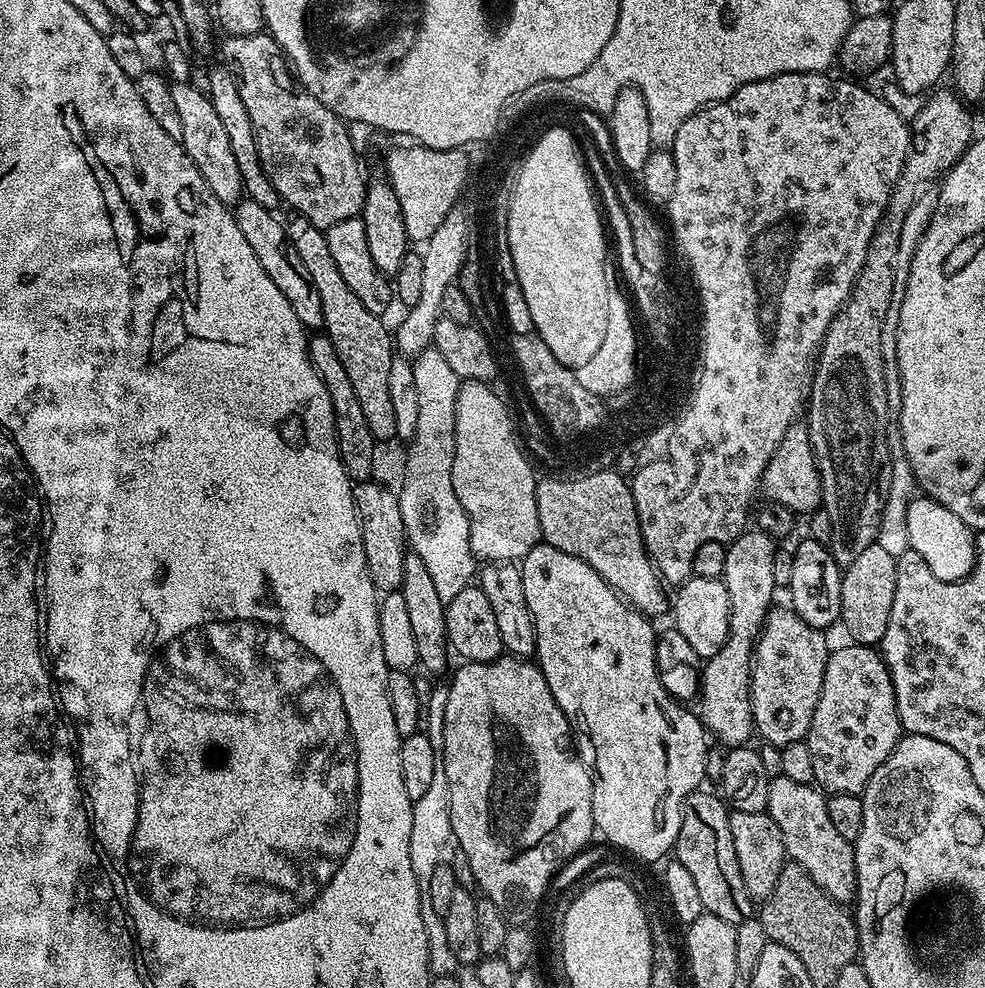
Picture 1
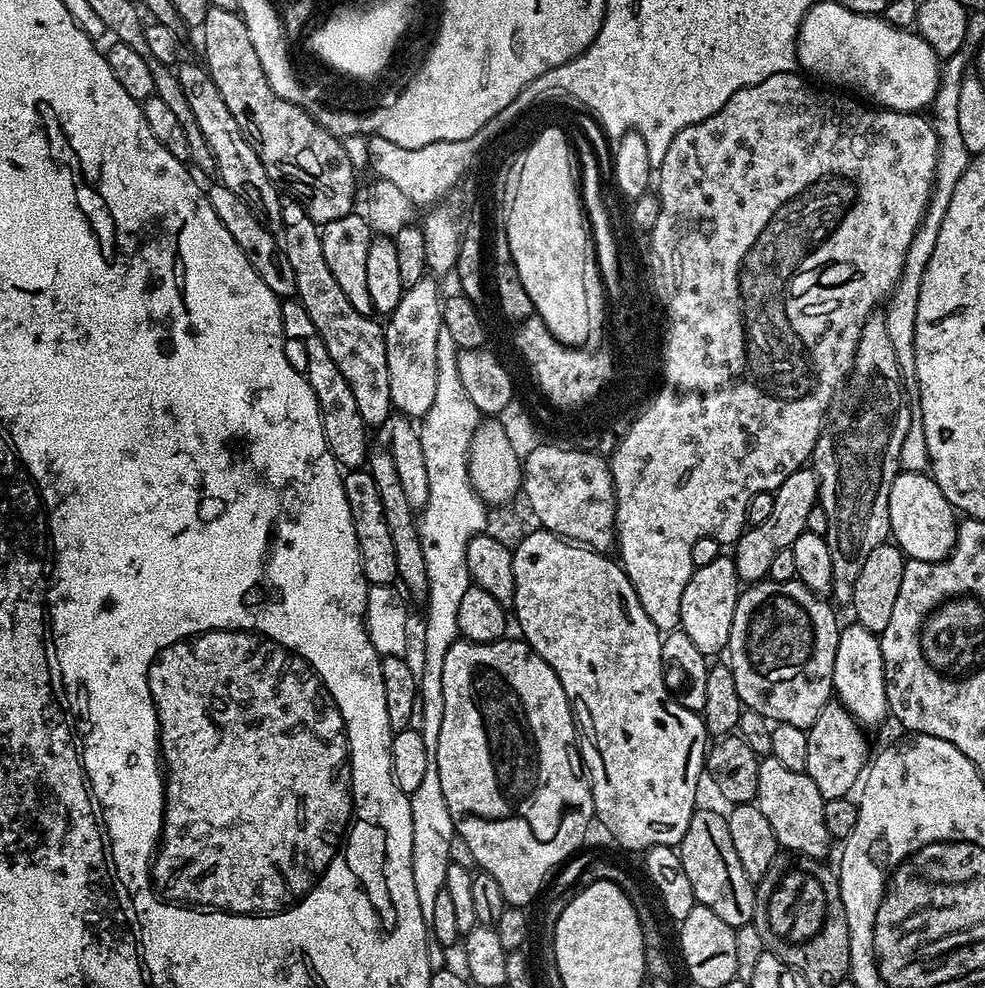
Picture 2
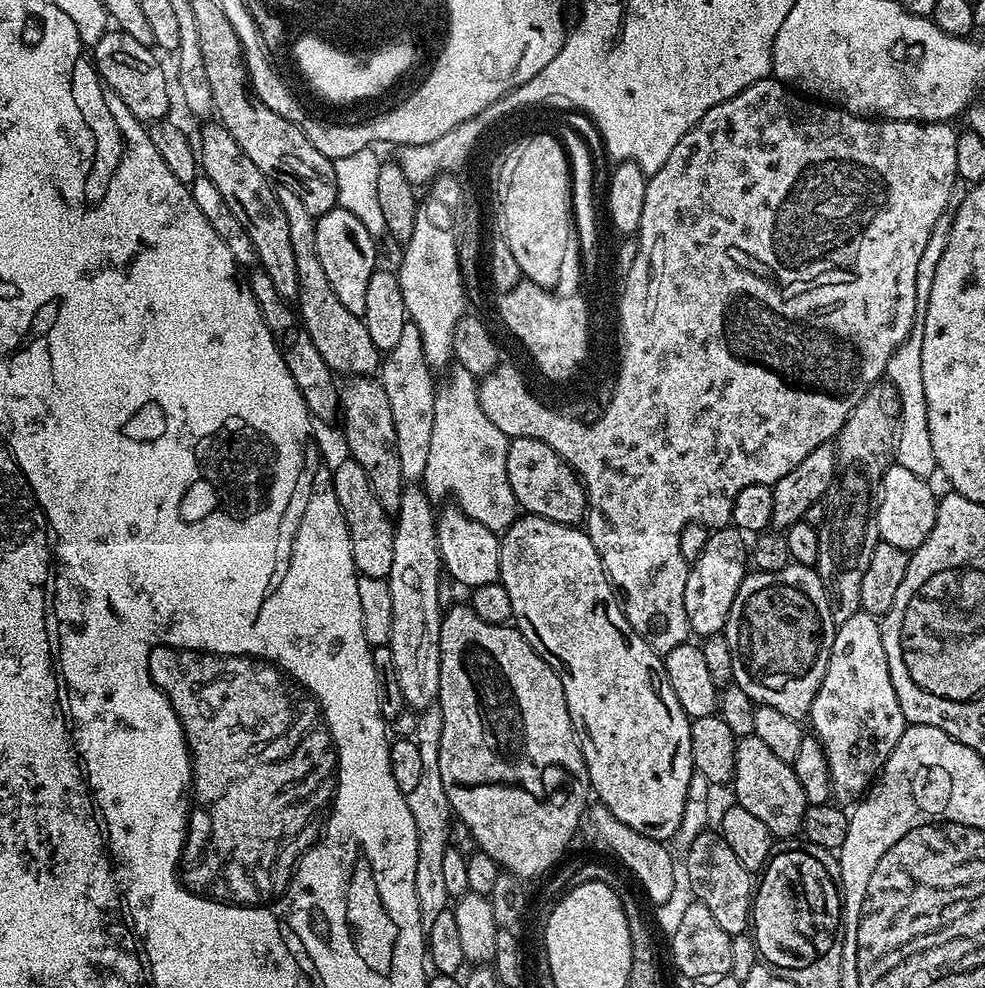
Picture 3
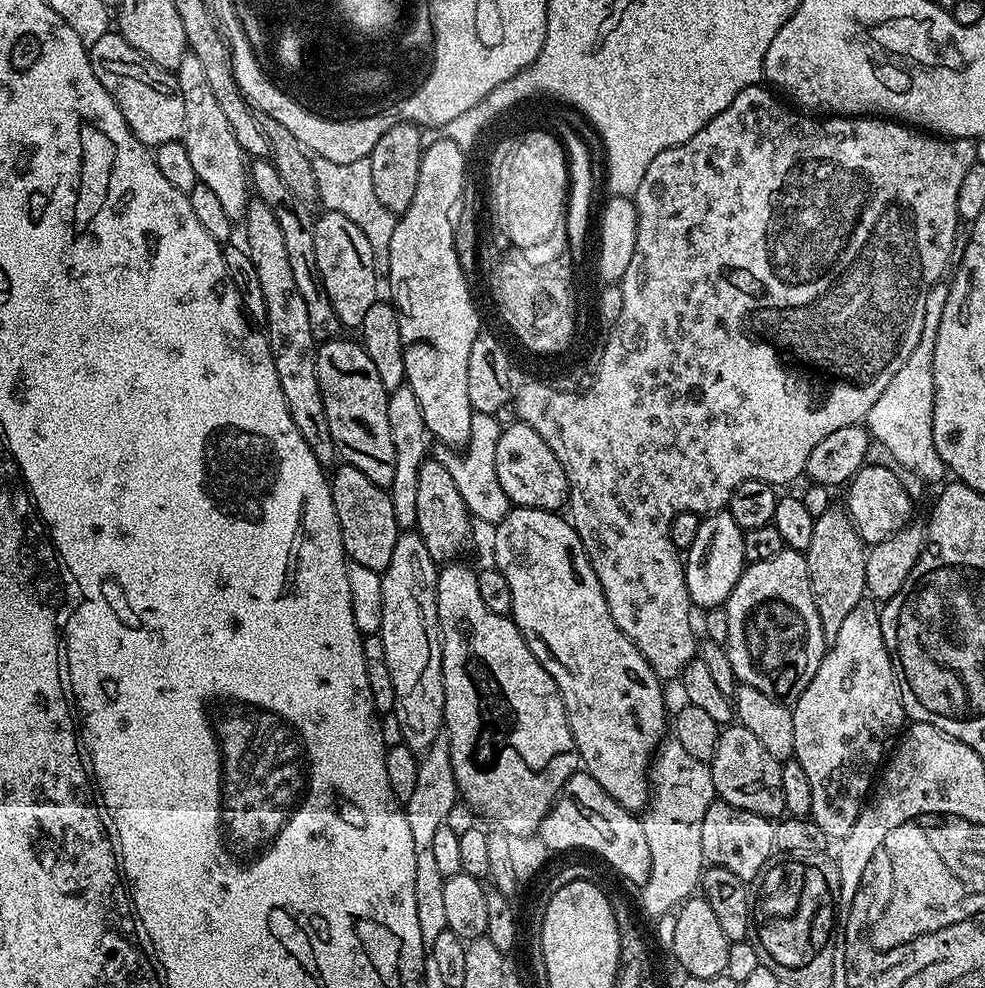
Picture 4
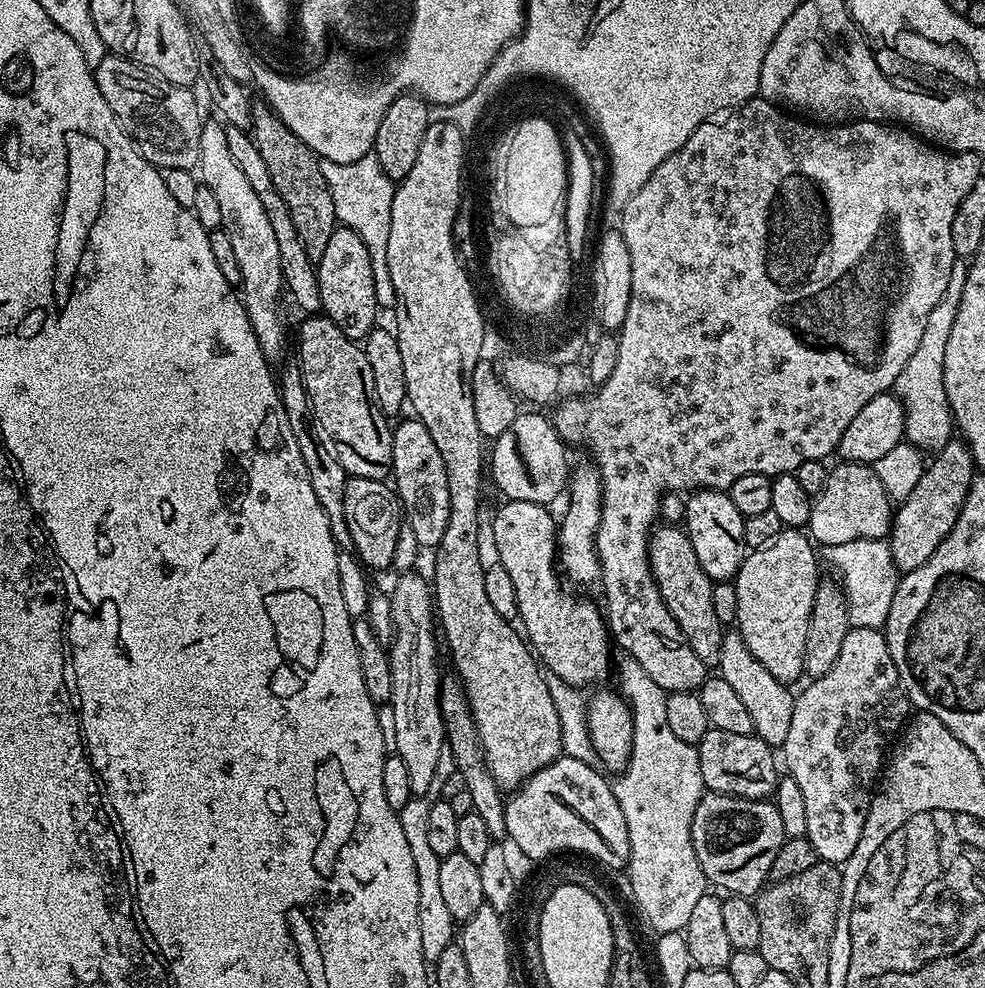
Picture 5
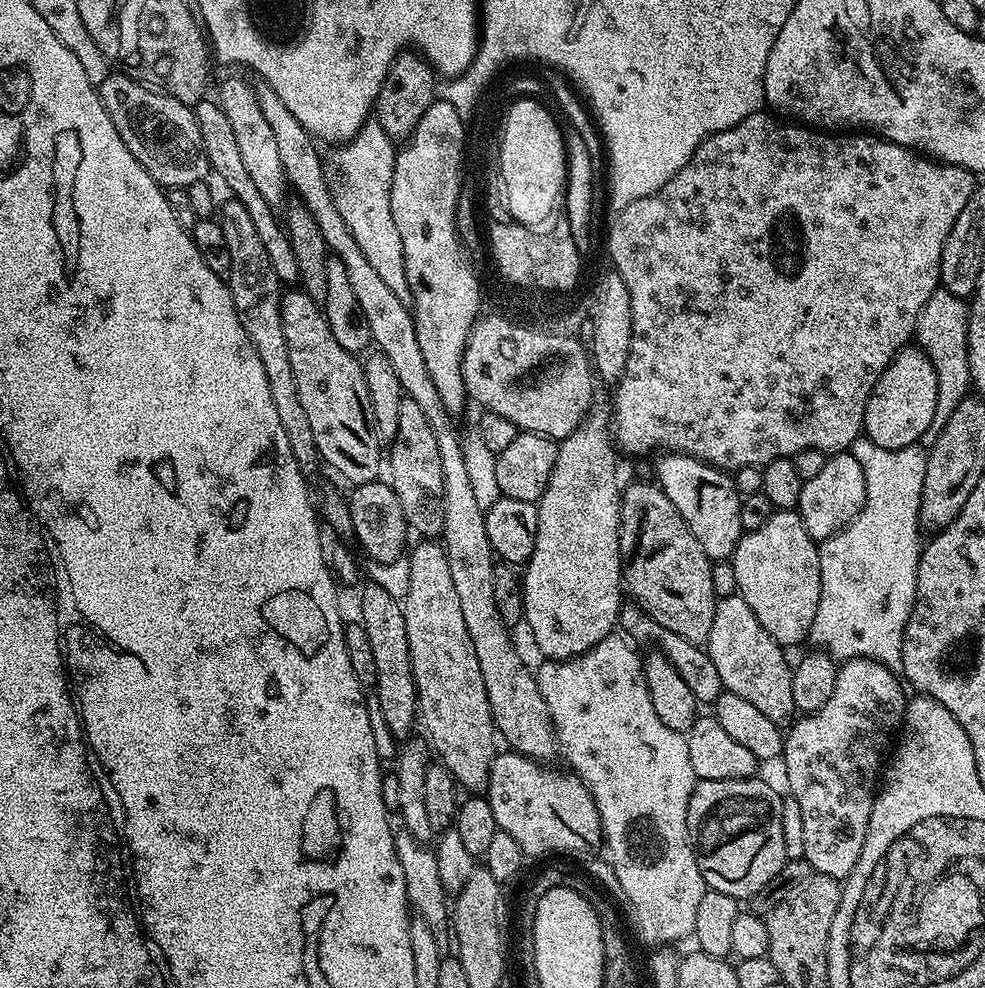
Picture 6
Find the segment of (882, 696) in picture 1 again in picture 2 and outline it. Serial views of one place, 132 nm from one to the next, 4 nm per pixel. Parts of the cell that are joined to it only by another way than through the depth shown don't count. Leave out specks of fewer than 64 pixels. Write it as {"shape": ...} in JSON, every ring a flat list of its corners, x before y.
{"shape":[[830,702,822,714,818,714,812,727,807,729,807,734,806,772,814,786,818,786,825,800,848,796,851,788,855,789,865,775,870,760,865,729,856,723,856,719,839,702]]}

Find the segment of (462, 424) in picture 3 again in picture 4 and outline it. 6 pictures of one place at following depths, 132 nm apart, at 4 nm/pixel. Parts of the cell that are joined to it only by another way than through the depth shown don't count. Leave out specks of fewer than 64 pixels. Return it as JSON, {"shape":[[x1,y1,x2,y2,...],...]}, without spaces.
{"shape":[[475,413,470,422,470,438,462,451,457,454,452,450,444,450,438,456,442,466,450,470,450,478,454,478,454,486,458,486,458,494,462,494,462,502,466,502,469,513,477,521,485,520,489,526,499,524,510,510,506,490,502,490,502,482,498,482,498,470,494,470,494,450,502,427,501,421,498,421,496,416]]}

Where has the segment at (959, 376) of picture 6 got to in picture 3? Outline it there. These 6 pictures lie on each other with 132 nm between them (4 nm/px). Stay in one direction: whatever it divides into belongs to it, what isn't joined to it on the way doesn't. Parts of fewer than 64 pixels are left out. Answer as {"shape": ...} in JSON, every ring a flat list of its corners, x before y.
{"shape":[[913,330,904,343,892,352,890,362,884,371,887,383,896,387,900,399,900,422,896,430,895,463,906,466,913,474,925,478,937,471,934,450,930,446,930,430,926,418,926,390,922,386,922,334]]}

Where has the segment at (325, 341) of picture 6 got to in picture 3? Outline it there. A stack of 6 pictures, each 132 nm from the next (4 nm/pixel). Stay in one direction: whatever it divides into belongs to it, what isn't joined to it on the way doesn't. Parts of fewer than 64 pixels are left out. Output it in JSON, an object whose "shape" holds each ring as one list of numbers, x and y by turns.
{"shape":[[354,376,347,381,348,385,340,388,340,416,344,420,344,440,348,443,347,455,366,470,366,478,370,478,370,486,378,502,382,502,382,510,394,514,402,502,402,494,406,482,402,478,402,466,398,463,398,438,394,434,394,414,390,410,390,398,386,398,386,390,379,379,367,376]]}

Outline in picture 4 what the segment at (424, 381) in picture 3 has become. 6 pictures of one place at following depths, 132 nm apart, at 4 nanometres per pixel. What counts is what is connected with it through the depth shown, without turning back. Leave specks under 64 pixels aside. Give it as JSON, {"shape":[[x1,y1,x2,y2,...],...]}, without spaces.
{"shape":[[407,386,395,388,388,394,388,417,390,418,390,438,394,438,394,482,390,495,394,502,394,518,402,530,416,527,418,518,418,470,429,455,428,440,430,433,422,418,422,406,418,406,418,398,414,398,414,390]]}

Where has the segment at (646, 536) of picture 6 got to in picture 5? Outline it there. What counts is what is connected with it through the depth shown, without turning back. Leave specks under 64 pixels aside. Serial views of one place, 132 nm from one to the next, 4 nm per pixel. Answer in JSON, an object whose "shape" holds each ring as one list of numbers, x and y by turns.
{"shape":[[680,526,657,527,648,538,648,562,652,565,658,594,662,594,666,610,674,614,674,622,678,622,678,630,682,630,686,642,690,642,690,650,694,650,706,666,719,665,726,628,718,622,710,599,714,581,698,566,687,531]]}

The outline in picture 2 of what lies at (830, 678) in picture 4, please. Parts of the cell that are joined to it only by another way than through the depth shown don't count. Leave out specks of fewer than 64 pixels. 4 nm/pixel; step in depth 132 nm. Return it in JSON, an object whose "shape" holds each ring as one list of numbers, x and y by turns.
{"shape":[[849,622,848,625,845,623,841,627,834,654,832,690,839,704,856,719,857,724,865,729,871,730,875,724,882,723,886,718,889,719,884,663,877,633,866,630,866,626,855,622]]}

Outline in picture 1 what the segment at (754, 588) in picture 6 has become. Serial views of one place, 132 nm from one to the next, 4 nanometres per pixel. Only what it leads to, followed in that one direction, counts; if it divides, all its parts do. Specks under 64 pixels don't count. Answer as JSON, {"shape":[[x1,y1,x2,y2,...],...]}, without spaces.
{"shape":[[773,607,768,613,764,628,756,640,756,649,752,651,752,723,755,735,765,744,776,748,785,748,799,740,804,740,822,694,822,678,826,674,826,662,830,655,828,640,821,629,802,622,802,618,791,607]]}

